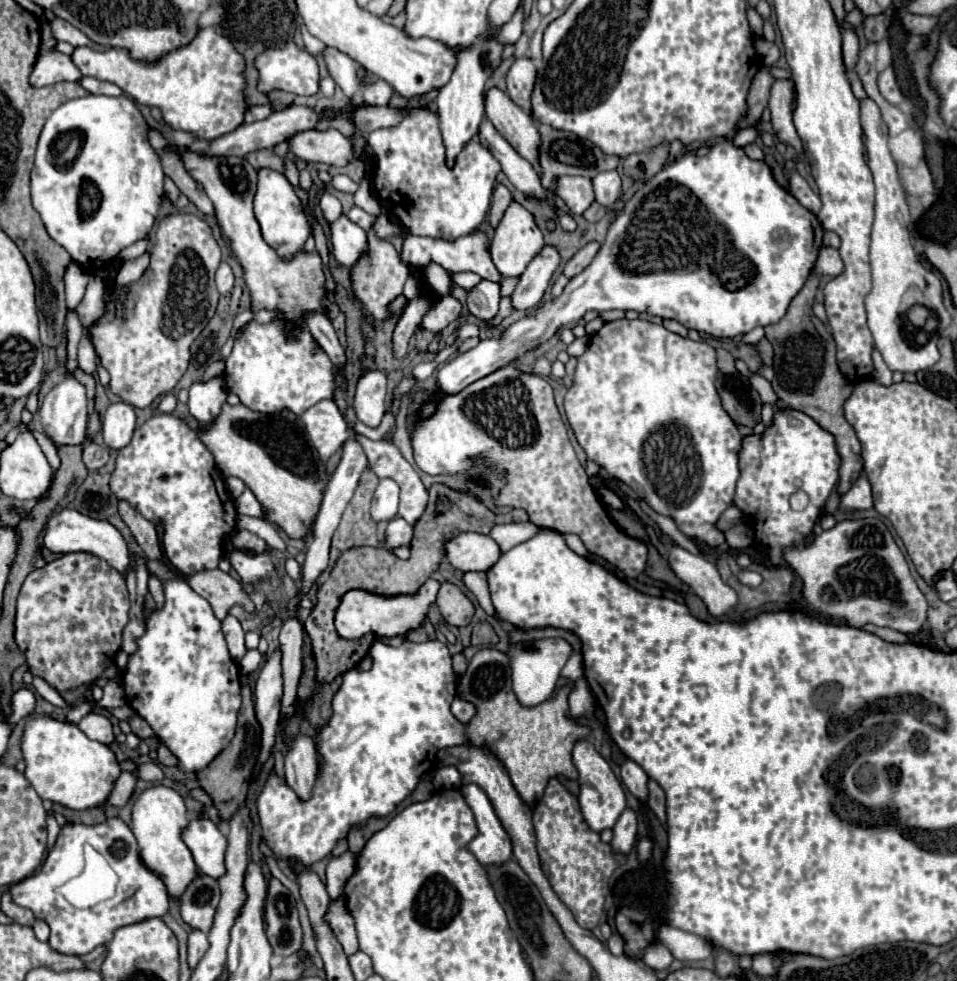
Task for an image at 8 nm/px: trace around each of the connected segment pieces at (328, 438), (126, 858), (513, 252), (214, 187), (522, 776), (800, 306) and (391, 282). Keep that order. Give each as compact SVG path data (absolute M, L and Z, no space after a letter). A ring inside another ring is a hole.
M332 400L318 402L300 418L320 462L326 462L348 440L348 424Z
M110 818L96 826L66 824L60 830L54 848L46 856L46 862L32 876L14 884L10 892L18 906L30 908L36 918L50 926L50 946L72 956L82 956L92 952L96 946L108 944L114 930L120 926L144 922L148 918L160 918L168 912L168 892L164 882L144 866L132 830L120 818ZM84 844L94 846L108 860L112 870L118 874L118 886L112 898L88 908L76 908L68 902L68 878L82 874Z
M512 202L510 208L506 210L502 222L498 224L498 228L494 232L492 246L490 246L490 256L492 256L496 270L500 272L502 278L522 276L524 268L540 252L540 248L544 248L544 238L542 238L542 232L538 230L538 226L536 226L534 216L528 214L528 210L524 210L524 206Z
M178 150L182 156L184 166L188 168L190 176L204 186L204 192L214 204L214 212L218 224L228 240L232 256L238 260L244 272L244 282L250 290L252 298L252 312L258 310L274 310L274 320L284 324L284 332L300 330L306 326L306 316L316 312L322 306L326 294L326 276L320 254L314 252L296 252L290 258L282 258L276 254L272 246L268 246L262 238L258 220L252 212L252 200L256 194L258 174L256 170L238 156L216 158L216 156L200 156L188 150Z
M490 648L476 652L466 674L458 680L458 696L476 708L476 716L468 722L466 730L468 746L490 750L504 764L518 796L528 806L534 806L540 800L550 778L578 778L570 754L574 744L588 734L588 728L574 724L568 716L568 694L570 688L564 686L562 692L534 708L520 706L510 684L508 656Z
M810 274L804 288L792 298L786 316L778 324L770 324L764 328L768 342L774 348L774 378L772 388L778 394L778 398L792 410L804 412L806 416L812 416L826 432L830 432L836 440L836 450L840 456L840 478L836 492L844 496L848 488L858 480L862 474L862 456L860 456L860 442L856 438L856 432L844 418L844 402L852 392L852 384L840 374L836 364L836 342L828 328L812 314L812 302L814 292L818 288L818 276Z
M352 208L348 212L348 218L358 226L362 226L368 237L368 253L361 256L360 260L356 260L350 272L352 292L354 292L354 298L362 304L364 318L372 318L374 324L378 326L388 318L388 304L392 304L402 294L402 288L408 276L408 266L402 262L400 252L391 243L377 237L373 231L376 216L364 212L362 208Z

